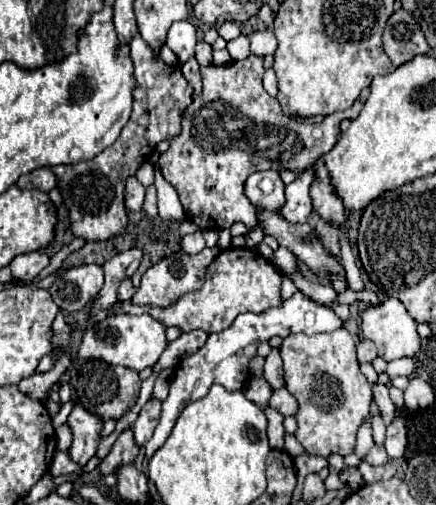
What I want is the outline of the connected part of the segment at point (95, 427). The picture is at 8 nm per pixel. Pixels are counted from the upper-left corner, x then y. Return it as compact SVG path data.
M75 404L67 422L73 430L73 442L68 455L74 462L84 466L97 452L105 420L99 418L97 414L91 414L83 406Z

